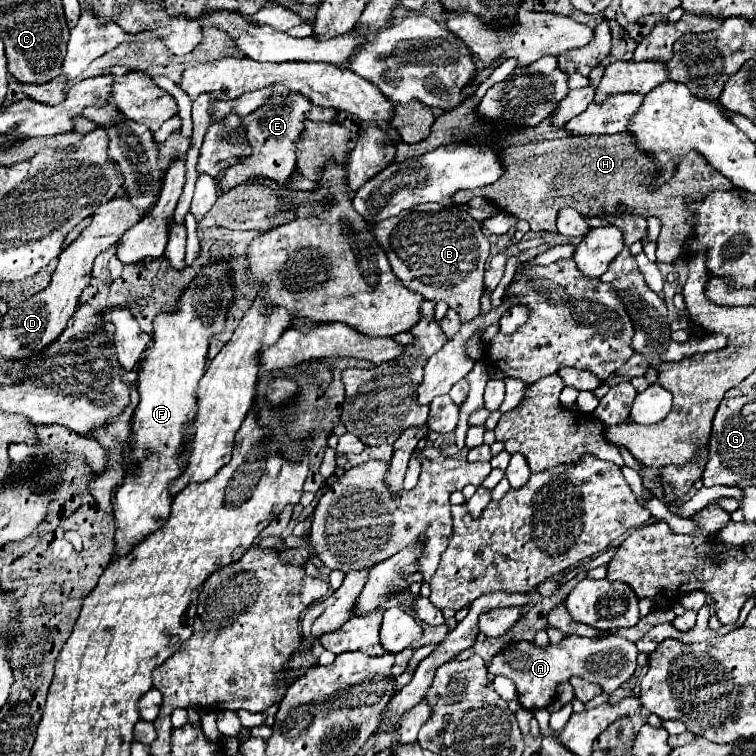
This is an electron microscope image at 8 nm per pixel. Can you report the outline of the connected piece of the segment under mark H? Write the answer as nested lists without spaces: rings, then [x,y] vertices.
[[[471,93],[453,111],[441,113],[425,141],[415,145],[405,141],[395,143],[395,161],[419,157],[423,151],[433,151],[439,145],[485,141],[499,147],[499,161],[505,175],[501,175],[489,187],[485,185],[473,191],[457,191],[453,195],[457,203],[469,203],[477,195],[485,197],[495,207],[501,207],[501,211],[525,219],[531,231],[557,231],[555,219],[561,207],[571,207],[583,215],[595,217],[603,211],[611,213],[611,207],[627,205],[627,211],[631,213],[639,213],[643,217],[657,215],[663,219],[657,245],[657,261],[661,263],[675,263],[675,259],[685,255],[689,233],[693,233],[695,227],[689,205],[703,201],[705,195],[715,189],[733,189],[733,183],[715,171],[715,167],[709,167],[703,155],[689,151],[687,155],[679,157],[673,177],[655,191],[651,187],[655,185],[655,177],[659,177],[659,163],[653,159],[653,155],[637,147],[633,135],[573,135],[567,131],[567,127],[557,127],[553,123],[553,113],[535,127],[517,127],[511,131],[497,129],[493,123],[485,123],[485,119],[477,115],[475,93]]]

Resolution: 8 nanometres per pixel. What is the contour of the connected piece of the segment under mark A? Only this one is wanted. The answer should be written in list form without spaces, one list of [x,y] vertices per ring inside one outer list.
[[[567,635],[561,643],[549,643],[547,647],[539,647],[531,641],[515,641],[515,645],[501,649],[487,663],[487,671],[493,675],[503,675],[515,681],[519,703],[523,709],[543,709],[557,699],[557,687],[569,681],[573,675],[585,681],[601,685],[605,695],[611,695],[617,687],[621,687],[635,671],[637,663],[637,647],[635,643],[619,637],[605,639],[587,639],[579,635]]]

